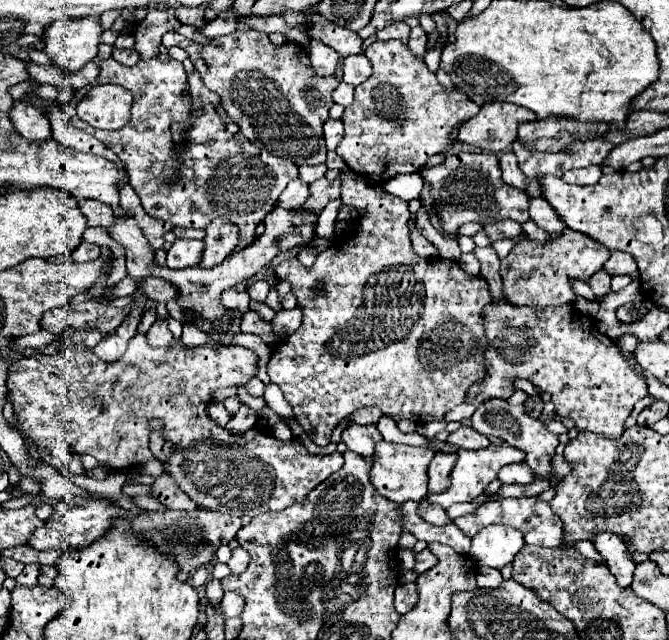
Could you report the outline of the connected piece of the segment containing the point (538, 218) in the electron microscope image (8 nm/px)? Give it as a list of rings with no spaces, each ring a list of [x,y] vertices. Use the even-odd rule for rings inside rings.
[[[531,198],[529,214],[531,220],[535,220],[537,226],[547,230],[549,234],[561,234],[565,230],[565,224],[561,224],[561,218],[557,216],[557,212],[553,212],[553,208],[549,208],[549,202],[545,198]]]

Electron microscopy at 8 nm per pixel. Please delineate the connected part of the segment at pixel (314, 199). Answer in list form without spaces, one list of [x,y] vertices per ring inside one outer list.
[[[327,178],[315,180],[315,182],[309,186],[311,194],[309,194],[307,202],[303,204],[303,208],[321,212],[321,208],[323,208],[329,200],[339,198],[339,194],[341,194],[341,186],[339,186],[339,184],[341,184],[341,180],[339,180],[339,178],[335,178],[333,182],[331,182],[331,180],[327,180]]]

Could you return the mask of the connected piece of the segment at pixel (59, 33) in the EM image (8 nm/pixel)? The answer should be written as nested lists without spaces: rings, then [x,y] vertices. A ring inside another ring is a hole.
[[[87,16],[77,20],[57,20],[45,32],[45,52],[51,62],[65,74],[77,72],[83,64],[97,56],[99,34],[103,32],[99,18]]]

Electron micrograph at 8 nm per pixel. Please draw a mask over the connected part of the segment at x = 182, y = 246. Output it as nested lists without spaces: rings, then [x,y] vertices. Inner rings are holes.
[[[177,238],[167,252],[167,266],[169,268],[187,268],[197,266],[203,252],[203,240],[187,240]]]

